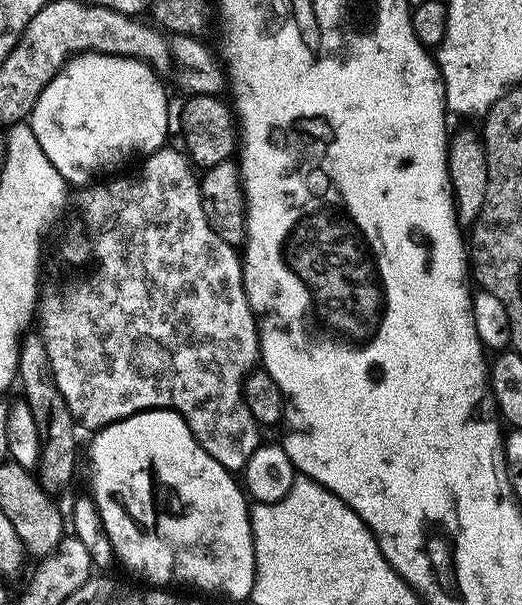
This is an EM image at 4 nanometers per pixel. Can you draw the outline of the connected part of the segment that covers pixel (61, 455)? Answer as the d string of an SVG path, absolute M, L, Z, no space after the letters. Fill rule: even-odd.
M38 332L24 334L19 343L18 388L23 388L22 400L29 403L29 411L33 411L33 420L37 422L37 435L43 440L43 456L41 468L37 476L46 493L60 495L71 485L75 477L75 429L77 422L69 411L69 403L65 403L65 395L57 391L57 383L53 379L53 371L49 367L49 355L45 355L45 343Z

